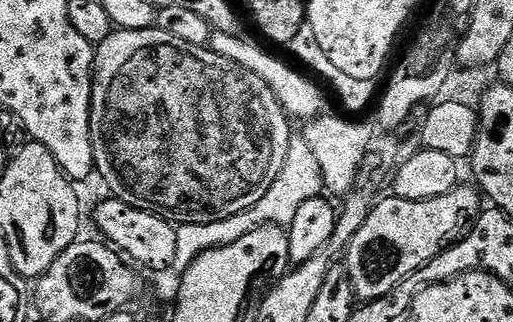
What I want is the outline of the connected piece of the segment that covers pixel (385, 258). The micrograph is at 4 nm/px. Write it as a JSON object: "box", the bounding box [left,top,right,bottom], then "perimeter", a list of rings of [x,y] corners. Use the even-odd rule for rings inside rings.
{"box":[342,185,482,303],"perimeter":[[[457,185],[446,195],[438,195],[438,199],[411,201],[388,195],[385,201],[377,200],[342,258],[343,264],[348,266],[353,294],[364,303],[386,295],[460,240],[462,231],[471,226],[482,209],[479,190],[470,187]]]}

